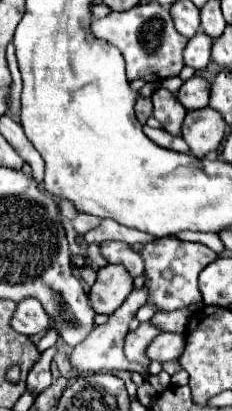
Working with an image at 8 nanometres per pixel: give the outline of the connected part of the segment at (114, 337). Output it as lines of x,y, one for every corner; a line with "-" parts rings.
144,289
132,291
132,293
128,295
128,299
118,307
118,311
110,315
108,323
98,325
80,345
74,347
74,351
72,351
72,355
70,355
70,365
72,365
72,369
78,371
80,375
98,373
98,371
118,371
118,369
138,371
144,378
148,379
157,394
164,392
169,386
171,387
171,376
169,376
167,372
161,371
158,375
146,377
146,375
144,375
144,367
140,367
138,363
128,363
128,359
126,359
126,355
124,355
124,335
128,333
128,325
130,325
130,321
134,319
136,311
138,311
144,303
146,303
146,291
144,291

